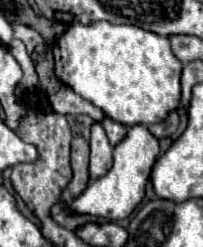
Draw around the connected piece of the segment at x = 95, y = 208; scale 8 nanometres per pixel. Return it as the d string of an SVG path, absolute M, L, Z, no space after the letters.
M136 124L128 128L124 140L114 146L114 166L102 178L92 180L88 188L70 204L70 208L80 214L102 216L110 222L128 218L144 198L144 188L158 152L160 152L160 140L146 126Z

